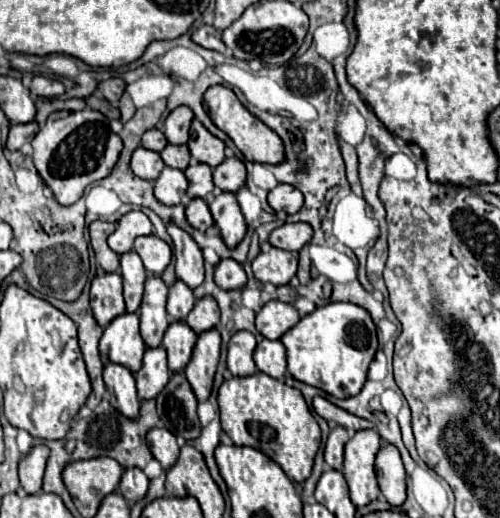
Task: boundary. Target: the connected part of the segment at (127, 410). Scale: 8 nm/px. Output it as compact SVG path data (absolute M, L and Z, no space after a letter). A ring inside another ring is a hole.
M109 363L103 371L103 379L109 391L109 403L113 409L123 413L127 419L139 417L139 397L135 389L135 377L123 365Z

